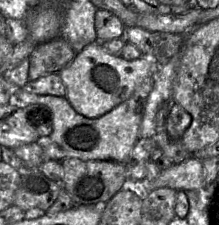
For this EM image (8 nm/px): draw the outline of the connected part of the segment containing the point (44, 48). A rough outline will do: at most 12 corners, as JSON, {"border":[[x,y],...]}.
{"border":[[60,37],[29,56],[28,80],[59,74],[76,55]]}

